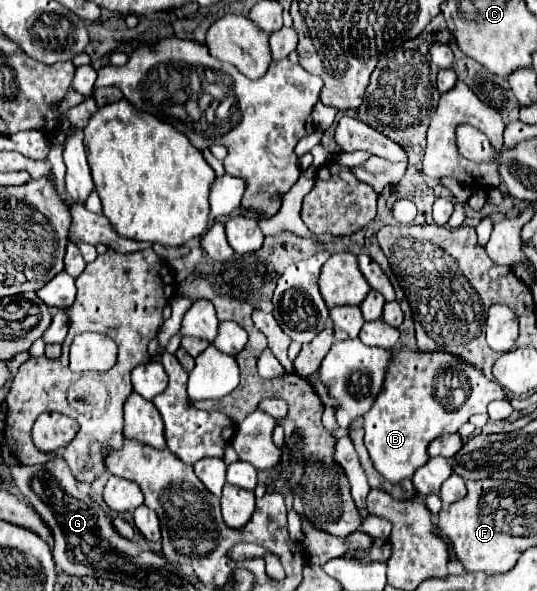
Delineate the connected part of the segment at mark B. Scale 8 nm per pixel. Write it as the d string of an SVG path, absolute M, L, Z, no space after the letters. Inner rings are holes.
M400 349L392 353L390 367L386 371L386 383L376 397L372 409L364 417L364 445L370 453L374 469L390 483L400 483L402 479L412 479L414 471L428 461L428 443L442 433L456 433L462 423L474 413L486 413L486 405L494 399L508 399L504 389L484 377L476 367L466 365L448 353L418 353L410 349ZM442 369L458 369L466 381L470 381L470 393L458 409L446 409L434 393L434 381Z

